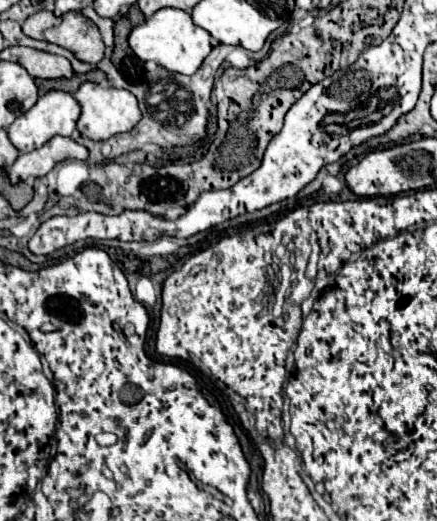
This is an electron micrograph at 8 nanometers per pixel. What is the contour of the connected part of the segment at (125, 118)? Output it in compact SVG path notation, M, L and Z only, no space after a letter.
M83 82L73 96L77 98L77 102L83 108L81 116L79 116L79 122L77 122L77 128L83 136L87 136L91 140L107 140L115 134L129 132L141 120L141 110L137 106L137 98L129 90L105 88L101 84Z

